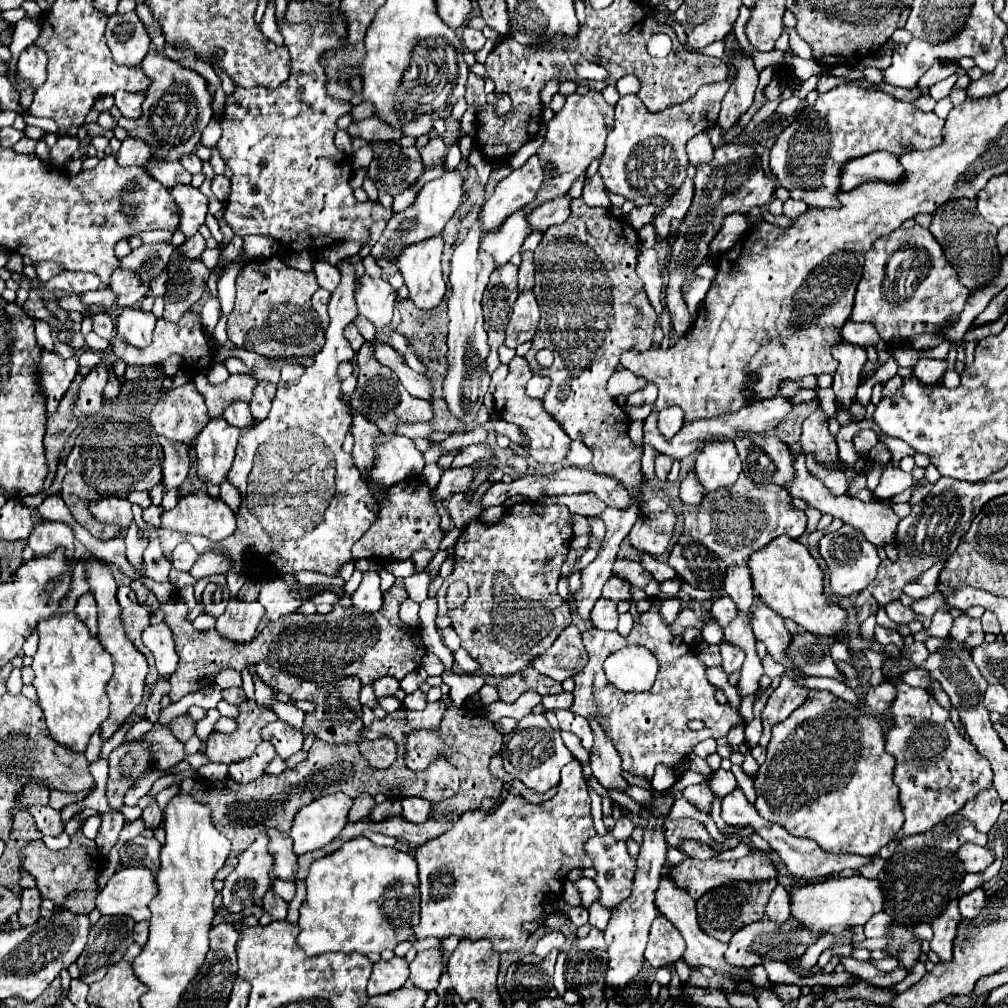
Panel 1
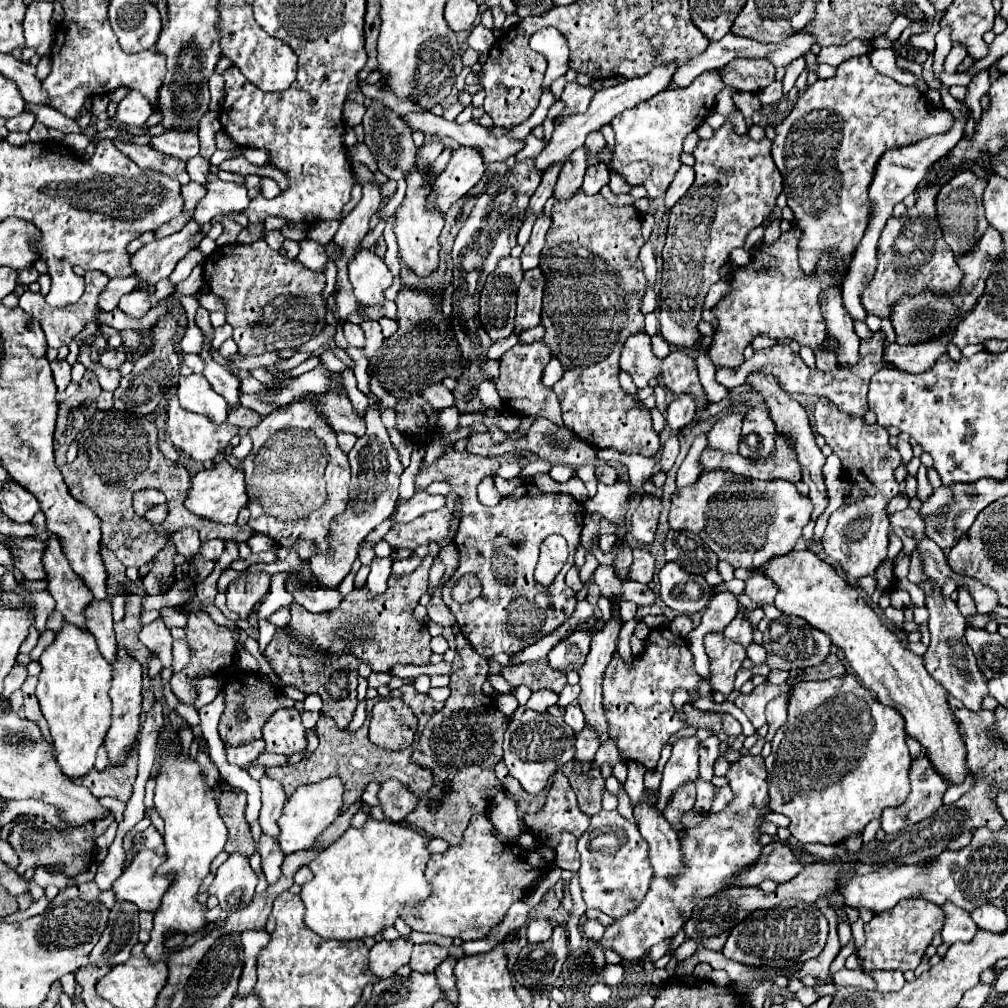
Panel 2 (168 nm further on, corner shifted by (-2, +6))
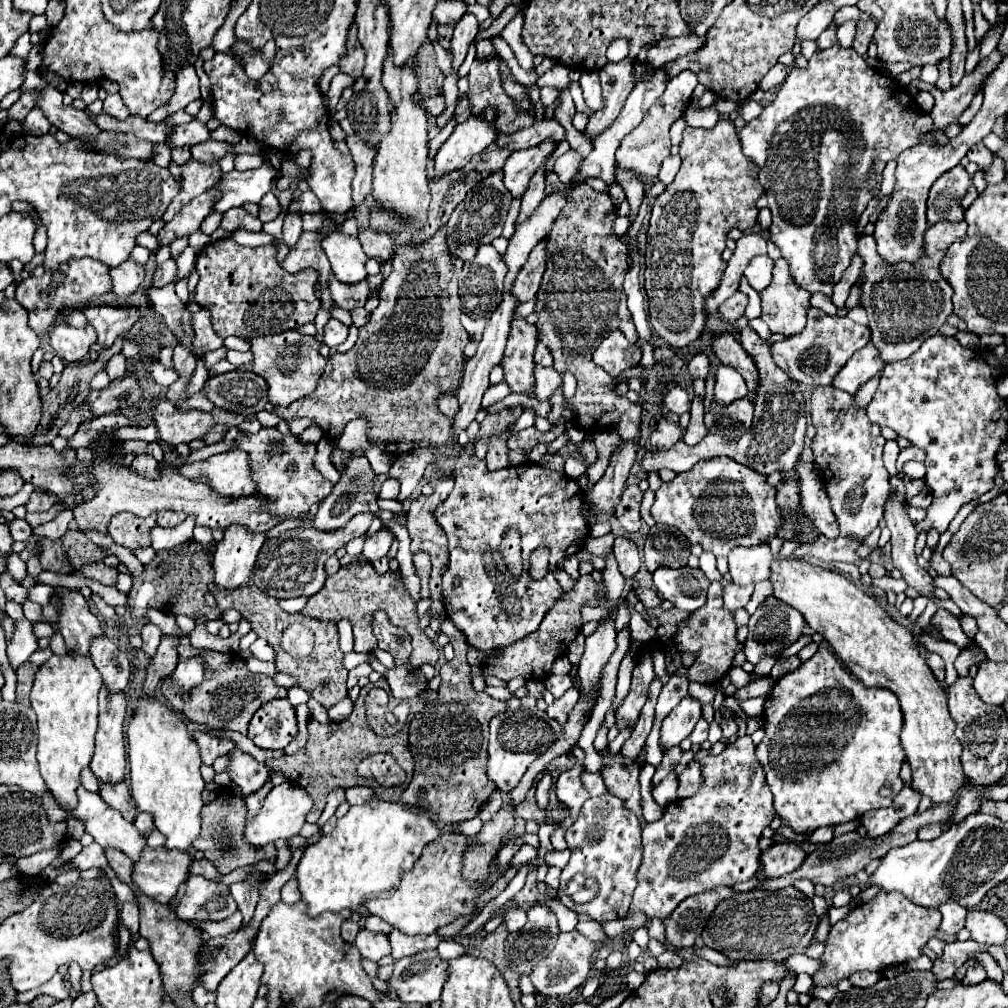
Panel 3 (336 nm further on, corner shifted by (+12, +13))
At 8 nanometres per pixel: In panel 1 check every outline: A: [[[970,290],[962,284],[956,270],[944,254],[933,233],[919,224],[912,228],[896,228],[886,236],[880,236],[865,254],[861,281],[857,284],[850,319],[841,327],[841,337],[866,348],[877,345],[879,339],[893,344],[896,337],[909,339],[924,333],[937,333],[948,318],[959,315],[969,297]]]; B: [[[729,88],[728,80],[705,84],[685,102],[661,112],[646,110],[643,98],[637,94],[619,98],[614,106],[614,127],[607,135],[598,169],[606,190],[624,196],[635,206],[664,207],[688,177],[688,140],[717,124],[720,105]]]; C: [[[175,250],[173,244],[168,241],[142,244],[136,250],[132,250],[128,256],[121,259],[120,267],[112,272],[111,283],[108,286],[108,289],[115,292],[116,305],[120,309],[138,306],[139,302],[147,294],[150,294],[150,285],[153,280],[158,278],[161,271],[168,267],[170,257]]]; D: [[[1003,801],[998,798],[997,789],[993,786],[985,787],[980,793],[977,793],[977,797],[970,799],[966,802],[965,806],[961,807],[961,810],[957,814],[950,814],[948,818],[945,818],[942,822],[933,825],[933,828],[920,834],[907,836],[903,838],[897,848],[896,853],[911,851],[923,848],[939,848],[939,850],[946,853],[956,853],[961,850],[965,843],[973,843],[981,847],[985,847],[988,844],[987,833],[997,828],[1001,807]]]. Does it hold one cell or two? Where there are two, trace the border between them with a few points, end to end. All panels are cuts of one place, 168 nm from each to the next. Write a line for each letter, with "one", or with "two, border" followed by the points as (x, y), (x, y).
A: two, border (850, 319), (870, 323), (880, 337)
B: one
C: two, border (119, 267), (127, 267), (133, 270), (143, 281), (147, 281), (150, 284)
D: two, border (957, 814), (967, 817), (978, 829), (986, 833)

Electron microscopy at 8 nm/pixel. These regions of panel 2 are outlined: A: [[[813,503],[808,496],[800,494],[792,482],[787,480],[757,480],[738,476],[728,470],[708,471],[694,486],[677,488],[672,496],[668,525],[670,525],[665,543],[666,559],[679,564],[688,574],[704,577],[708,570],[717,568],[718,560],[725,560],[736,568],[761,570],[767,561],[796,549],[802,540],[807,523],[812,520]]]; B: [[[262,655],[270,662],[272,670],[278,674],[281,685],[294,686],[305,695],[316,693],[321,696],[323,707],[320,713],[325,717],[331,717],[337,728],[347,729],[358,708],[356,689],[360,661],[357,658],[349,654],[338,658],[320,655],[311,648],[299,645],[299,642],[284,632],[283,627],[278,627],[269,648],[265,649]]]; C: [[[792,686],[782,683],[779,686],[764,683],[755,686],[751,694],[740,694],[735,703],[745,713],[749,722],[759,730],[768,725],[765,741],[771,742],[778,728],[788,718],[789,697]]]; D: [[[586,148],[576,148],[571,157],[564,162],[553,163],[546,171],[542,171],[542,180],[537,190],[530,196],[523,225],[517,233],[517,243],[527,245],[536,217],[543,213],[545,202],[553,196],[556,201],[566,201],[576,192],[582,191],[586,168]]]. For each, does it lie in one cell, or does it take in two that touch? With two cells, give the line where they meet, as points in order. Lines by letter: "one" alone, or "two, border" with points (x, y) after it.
A: two, border (670, 529), (672, 528), (677, 531), (688, 529), (697, 534), (718, 559)
B: one
C: two, border (789, 693), (777, 695), (765, 706), (766, 724)
D: two, border (563, 162), (553, 187), (553, 195)

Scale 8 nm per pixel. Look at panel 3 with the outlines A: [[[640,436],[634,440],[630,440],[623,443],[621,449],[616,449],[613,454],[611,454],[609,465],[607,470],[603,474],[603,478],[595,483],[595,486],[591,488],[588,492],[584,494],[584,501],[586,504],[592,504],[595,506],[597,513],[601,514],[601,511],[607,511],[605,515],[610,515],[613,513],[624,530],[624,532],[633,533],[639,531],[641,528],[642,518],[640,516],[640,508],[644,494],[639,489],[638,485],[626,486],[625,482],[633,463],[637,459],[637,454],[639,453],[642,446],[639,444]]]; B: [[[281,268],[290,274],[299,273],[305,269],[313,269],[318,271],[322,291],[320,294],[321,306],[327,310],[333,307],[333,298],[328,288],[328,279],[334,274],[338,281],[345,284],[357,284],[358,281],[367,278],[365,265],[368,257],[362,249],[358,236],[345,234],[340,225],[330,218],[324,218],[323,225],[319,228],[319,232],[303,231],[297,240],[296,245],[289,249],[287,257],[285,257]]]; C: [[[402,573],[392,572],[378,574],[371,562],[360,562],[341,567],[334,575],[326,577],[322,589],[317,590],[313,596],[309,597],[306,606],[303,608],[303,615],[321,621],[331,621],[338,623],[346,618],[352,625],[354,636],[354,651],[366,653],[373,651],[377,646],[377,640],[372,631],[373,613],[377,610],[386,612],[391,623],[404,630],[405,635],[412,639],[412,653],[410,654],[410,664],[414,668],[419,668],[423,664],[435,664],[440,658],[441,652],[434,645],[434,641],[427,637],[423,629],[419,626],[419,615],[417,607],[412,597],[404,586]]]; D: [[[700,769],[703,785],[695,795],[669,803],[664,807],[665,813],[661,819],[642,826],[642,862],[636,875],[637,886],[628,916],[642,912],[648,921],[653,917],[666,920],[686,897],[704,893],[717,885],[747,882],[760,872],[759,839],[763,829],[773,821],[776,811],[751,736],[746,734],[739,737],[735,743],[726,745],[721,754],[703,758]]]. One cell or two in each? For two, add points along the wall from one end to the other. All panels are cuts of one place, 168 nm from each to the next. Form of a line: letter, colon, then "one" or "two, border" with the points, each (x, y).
A: two, border (626, 486), (620, 494), (620, 500), (613, 513)
B: two, border (318, 232), (320, 249), (327, 258), (332, 273)
C: one
D: one

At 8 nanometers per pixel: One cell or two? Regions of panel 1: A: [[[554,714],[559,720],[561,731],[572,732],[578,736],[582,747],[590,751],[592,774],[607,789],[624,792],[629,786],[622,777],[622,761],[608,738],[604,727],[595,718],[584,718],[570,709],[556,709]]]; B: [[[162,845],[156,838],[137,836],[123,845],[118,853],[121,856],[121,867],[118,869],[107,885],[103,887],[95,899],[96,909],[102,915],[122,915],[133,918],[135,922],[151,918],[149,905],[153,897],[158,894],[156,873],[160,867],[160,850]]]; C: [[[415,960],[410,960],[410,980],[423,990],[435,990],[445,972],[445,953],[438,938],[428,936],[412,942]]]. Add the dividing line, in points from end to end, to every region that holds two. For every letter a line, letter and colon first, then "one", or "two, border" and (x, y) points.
A: two, border (588, 721), (593, 736), (590, 751)
B: two, border (122, 866), (128, 864), (134, 866), (145, 865), (155, 873)
C: two, border (441, 949), (428, 948), (414, 952)

